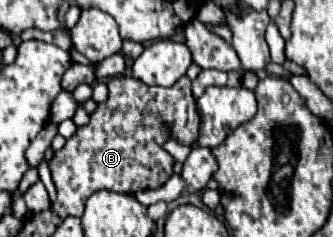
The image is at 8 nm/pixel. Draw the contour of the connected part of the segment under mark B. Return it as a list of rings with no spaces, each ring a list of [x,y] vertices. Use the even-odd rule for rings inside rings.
[[[187,75],[170,88],[148,86],[128,76],[112,78],[108,90],[108,100],[98,104],[88,126],[78,128],[76,134],[66,140],[64,148],[50,160],[52,180],[58,190],[52,210],[60,218],[82,216],[86,200],[104,188],[132,194],[136,190],[162,186],[172,176],[174,164],[174,158],[162,144],[170,138],[180,144],[194,144],[198,140],[200,116]],[[164,122],[170,122],[170,128],[166,128]]]

